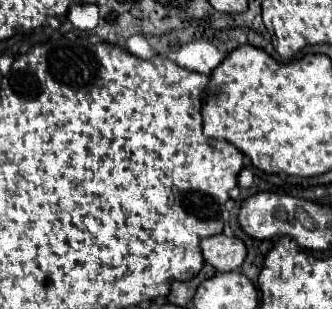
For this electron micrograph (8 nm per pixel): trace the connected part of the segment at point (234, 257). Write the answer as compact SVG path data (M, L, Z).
M213 235L201 241L201 253L205 263L213 265L215 271L235 271L241 267L247 255L247 247L233 235Z

